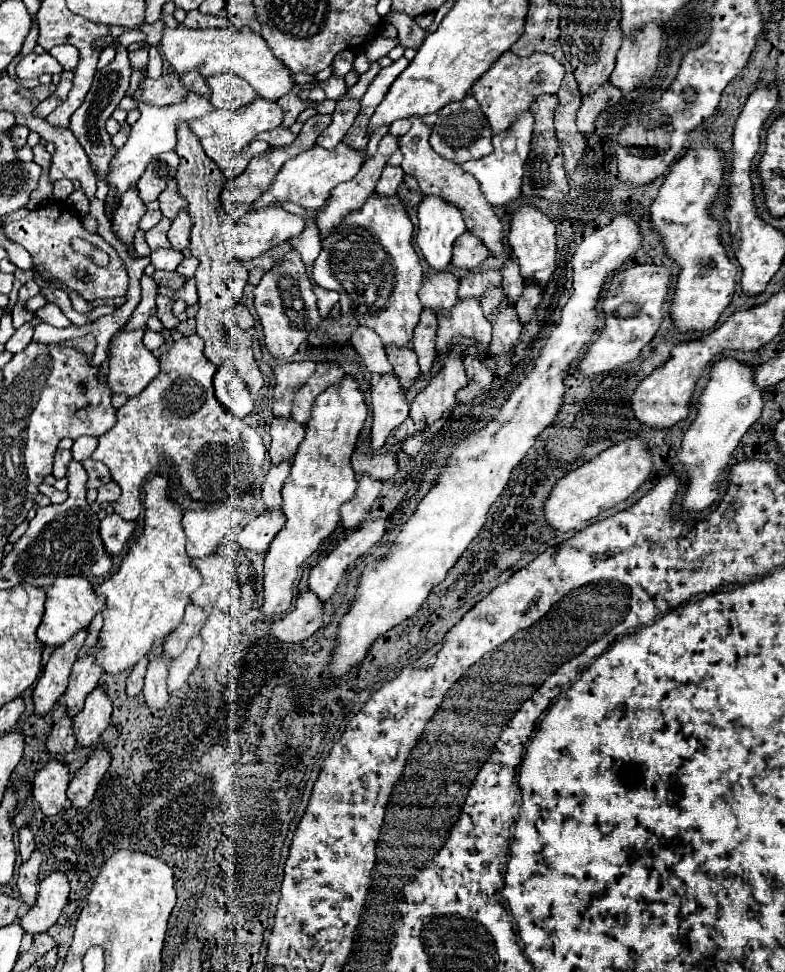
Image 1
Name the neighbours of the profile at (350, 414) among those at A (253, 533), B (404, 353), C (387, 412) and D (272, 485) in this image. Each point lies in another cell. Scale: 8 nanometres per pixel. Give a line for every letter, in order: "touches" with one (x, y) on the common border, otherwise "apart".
A: touches (279, 529)
B: apart
C: touches (368, 403)
D: touches (284, 484)

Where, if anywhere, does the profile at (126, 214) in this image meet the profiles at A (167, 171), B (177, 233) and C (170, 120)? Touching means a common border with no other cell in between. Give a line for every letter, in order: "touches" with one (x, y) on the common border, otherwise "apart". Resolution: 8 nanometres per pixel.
A: touches (139, 197)
B: apart
C: touches (121, 199)

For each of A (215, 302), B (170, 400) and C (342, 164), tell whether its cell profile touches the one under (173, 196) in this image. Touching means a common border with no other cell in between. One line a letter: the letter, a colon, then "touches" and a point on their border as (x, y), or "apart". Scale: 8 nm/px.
A: touches (179, 193)
B: apart
C: apart

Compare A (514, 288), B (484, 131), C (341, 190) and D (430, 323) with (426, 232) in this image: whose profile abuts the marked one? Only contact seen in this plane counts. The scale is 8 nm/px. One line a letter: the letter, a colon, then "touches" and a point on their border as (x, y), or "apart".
A: apart
B: apart
C: apart
D: apart

